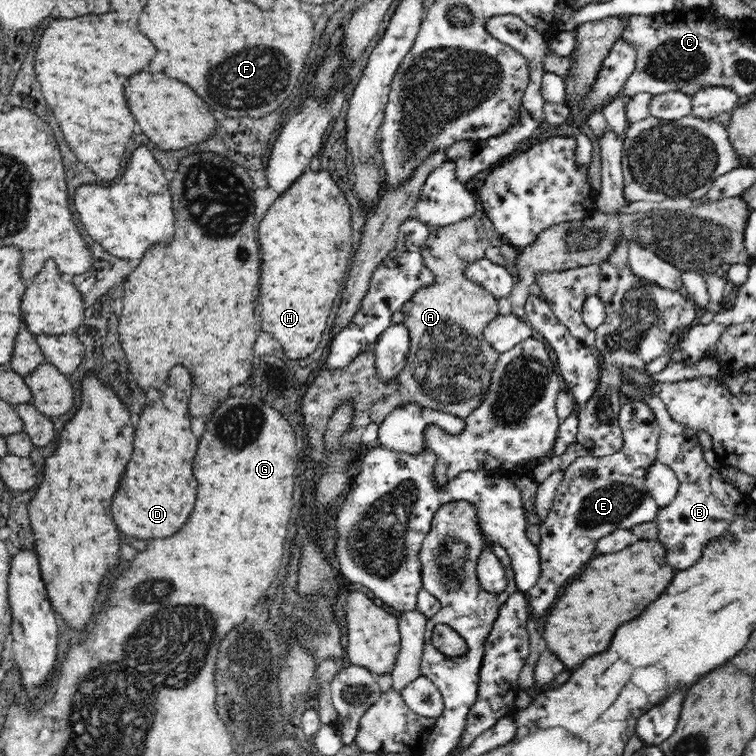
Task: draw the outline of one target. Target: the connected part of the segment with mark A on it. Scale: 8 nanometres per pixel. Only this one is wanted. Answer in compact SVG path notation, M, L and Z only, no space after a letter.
M479 218L455 222L442 229L431 230L421 251L424 265L436 276L434 284L420 288L401 308L404 313L403 325L408 329L410 348L406 367L399 374L397 392L393 398L377 400L370 407L370 416L374 424L380 424L397 406L416 403L435 411L447 412L465 419L485 398L491 381L491 372L498 366L500 354L483 339L486 325L499 313L498 301L482 286L471 282L464 272L471 262L485 258L490 248L486 230Z

